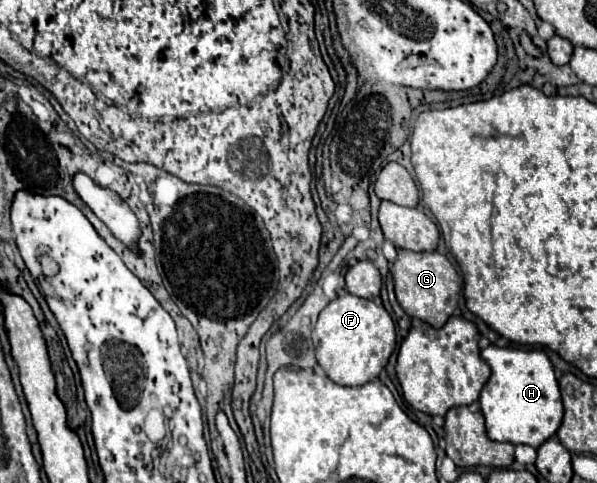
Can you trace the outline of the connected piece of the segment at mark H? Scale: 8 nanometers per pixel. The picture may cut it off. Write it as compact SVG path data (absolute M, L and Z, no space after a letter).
M491 344L481 350L481 358L491 366L491 378L479 398L489 438L539 448L557 432L563 418L559 384L547 354L543 350L499 348Z

